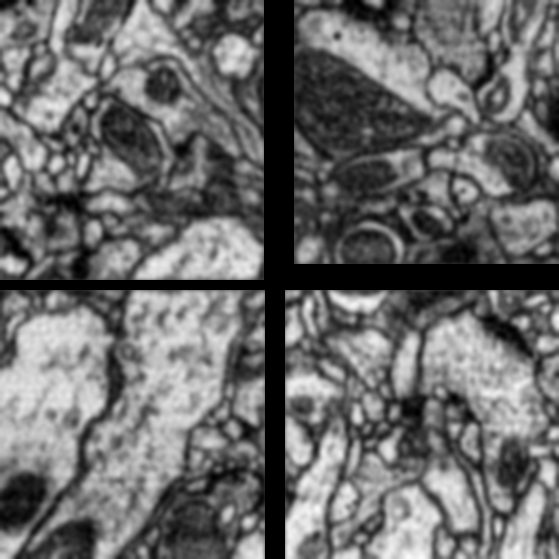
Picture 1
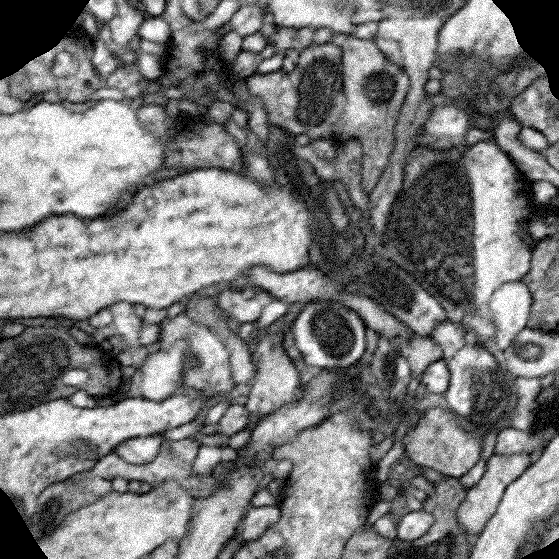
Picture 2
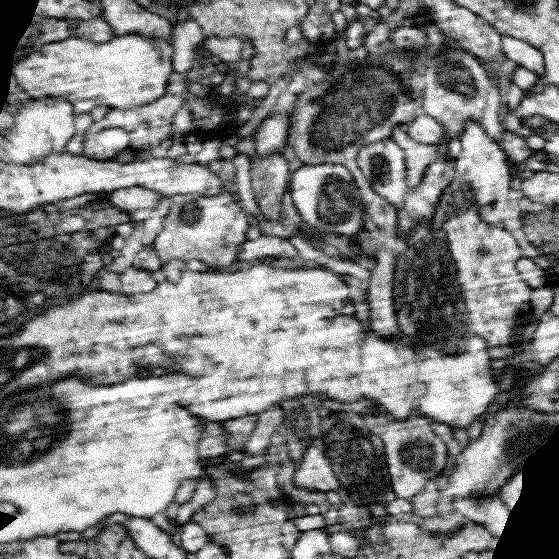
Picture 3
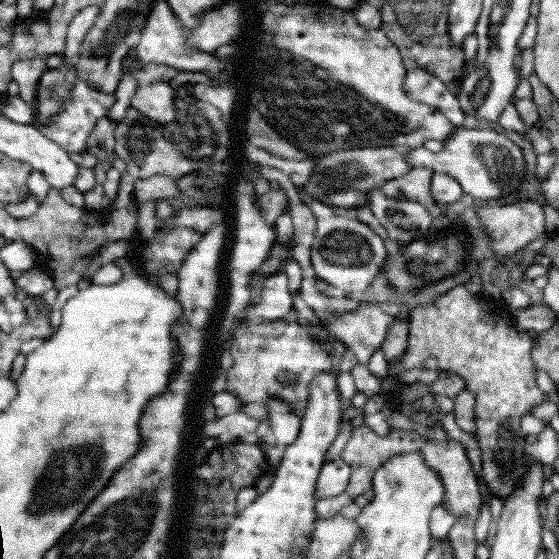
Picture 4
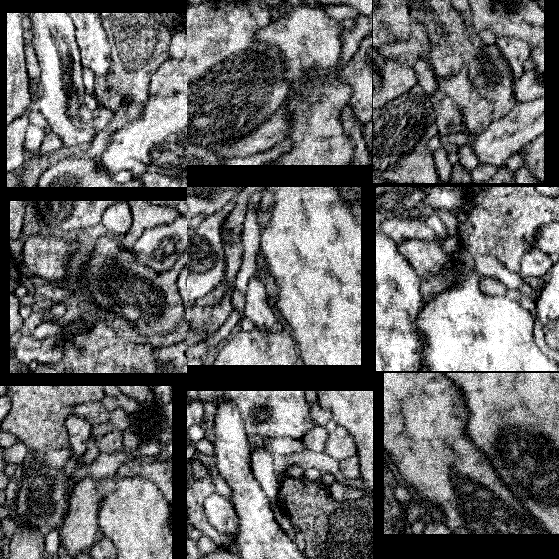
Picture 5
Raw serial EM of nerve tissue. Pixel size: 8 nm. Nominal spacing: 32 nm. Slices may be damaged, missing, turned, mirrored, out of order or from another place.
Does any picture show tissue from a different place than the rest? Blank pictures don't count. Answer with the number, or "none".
none

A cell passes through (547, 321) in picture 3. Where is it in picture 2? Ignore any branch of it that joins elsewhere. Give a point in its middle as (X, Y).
(534, 139)

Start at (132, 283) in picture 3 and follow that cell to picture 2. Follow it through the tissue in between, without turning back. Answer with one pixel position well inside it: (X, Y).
(128, 326)

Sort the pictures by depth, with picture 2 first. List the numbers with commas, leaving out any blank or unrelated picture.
2, 1, 4, 5, 3

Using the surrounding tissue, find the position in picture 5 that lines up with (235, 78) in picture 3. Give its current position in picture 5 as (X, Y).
(104, 410)

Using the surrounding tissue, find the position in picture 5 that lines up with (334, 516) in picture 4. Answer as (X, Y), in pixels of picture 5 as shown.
(218, 549)

